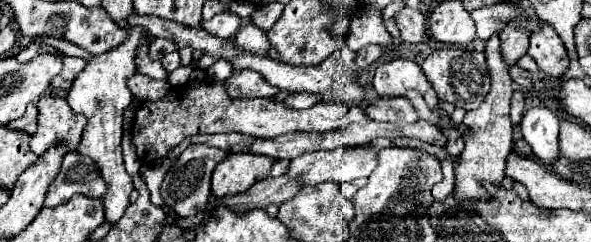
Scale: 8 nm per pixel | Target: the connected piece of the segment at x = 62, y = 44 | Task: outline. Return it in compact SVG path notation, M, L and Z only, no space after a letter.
M43 35L43 36L32 38L31 42L35 41L36 39L41 40L45 44L51 45L52 47L54 47L56 50L63 53L64 55L80 57L85 60L92 57L92 55L88 53L86 50L70 43L69 41L63 38L57 39L54 37Z

